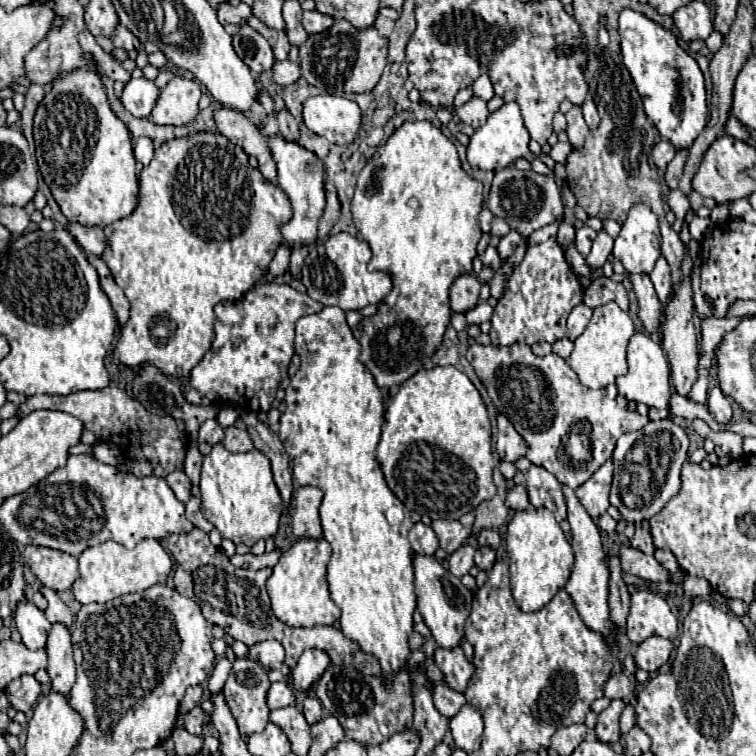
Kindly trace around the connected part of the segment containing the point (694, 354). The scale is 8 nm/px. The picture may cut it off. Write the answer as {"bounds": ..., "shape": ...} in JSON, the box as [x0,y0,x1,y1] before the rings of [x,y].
{"bounds":[662,254,698,398],"shape":[[[686,254],[684,262],[682,262],[682,272],[684,272],[684,282],[680,284],[680,288],[676,290],[676,296],[672,300],[668,300],[664,316],[664,336],[662,336],[662,348],[668,356],[670,362],[670,378],[672,384],[676,388],[676,392],[684,398],[690,398],[690,390],[694,386],[694,382],[698,380],[698,338],[696,338],[696,330],[694,330],[694,322],[692,322],[692,286],[690,286],[690,268],[692,262]]]}

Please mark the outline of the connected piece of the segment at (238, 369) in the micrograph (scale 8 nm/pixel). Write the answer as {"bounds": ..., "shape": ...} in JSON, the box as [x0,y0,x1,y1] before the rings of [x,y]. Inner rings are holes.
{"bounds":[190,282,324,412],"shape":[[[276,282],[254,286],[238,302],[218,304],[214,308],[216,338],[202,362],[190,374],[192,388],[212,404],[228,404],[240,412],[268,412],[276,398],[278,384],[288,376],[288,364],[294,356],[296,320],[306,314],[316,314],[322,308],[324,306],[310,300],[308,294],[294,290],[290,284]]]}

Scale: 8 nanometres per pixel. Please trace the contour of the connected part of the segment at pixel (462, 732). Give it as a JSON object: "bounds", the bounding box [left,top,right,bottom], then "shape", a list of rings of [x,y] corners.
{"bounds":[450,704,484,754],"shape":[[[464,704],[460,712],[454,718],[450,718],[450,732],[454,738],[454,746],[466,750],[468,754],[480,748],[482,730],[484,730],[482,714],[472,704]]]}

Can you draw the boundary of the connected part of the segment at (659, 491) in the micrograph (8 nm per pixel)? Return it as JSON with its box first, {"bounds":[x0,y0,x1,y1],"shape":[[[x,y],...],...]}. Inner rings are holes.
{"bounds":[610,418,688,522],"shape":[[[668,418],[648,422],[642,430],[622,434],[612,454],[614,480],[610,504],[622,512],[626,522],[652,518],[680,490],[680,466],[686,462],[686,458],[688,436],[678,424]]]}

